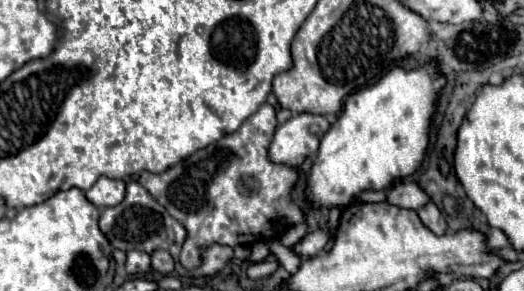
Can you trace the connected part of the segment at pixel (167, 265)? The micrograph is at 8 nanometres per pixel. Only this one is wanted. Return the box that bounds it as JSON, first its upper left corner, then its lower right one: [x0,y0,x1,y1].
[152,250,174,274]

